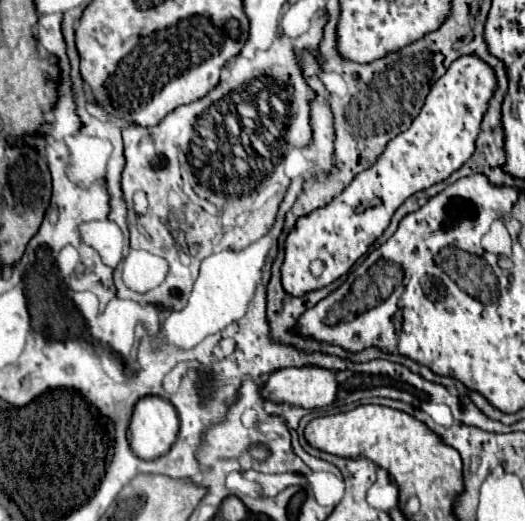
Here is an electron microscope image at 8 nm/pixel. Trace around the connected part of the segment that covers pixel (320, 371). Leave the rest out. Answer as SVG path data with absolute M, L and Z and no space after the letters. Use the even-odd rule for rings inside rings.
M303 366L303 368L283 368L283 370L275 370L265 386L263 386L263 394L267 400L271 402L289 402L293 406L301 406L301 408L321 408L321 406L329 406L331 402L335 402L339 392L339 382L335 380L335 370L329 368L319 368L319 366Z

